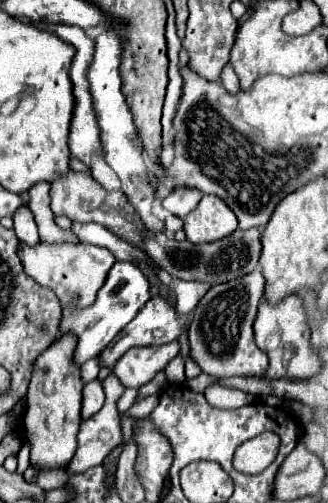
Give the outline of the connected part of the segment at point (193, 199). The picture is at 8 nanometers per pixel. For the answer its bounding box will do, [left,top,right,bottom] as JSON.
[162,187,202,217]

